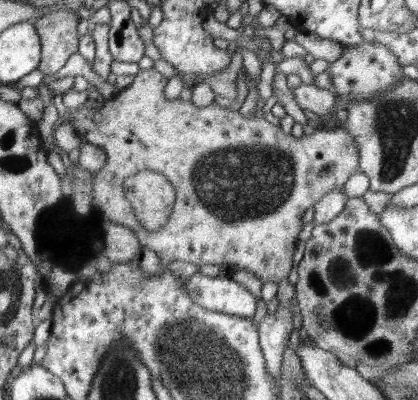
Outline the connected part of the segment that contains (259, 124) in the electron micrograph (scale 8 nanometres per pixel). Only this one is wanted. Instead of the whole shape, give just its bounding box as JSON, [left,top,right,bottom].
[63,68,360,283]

